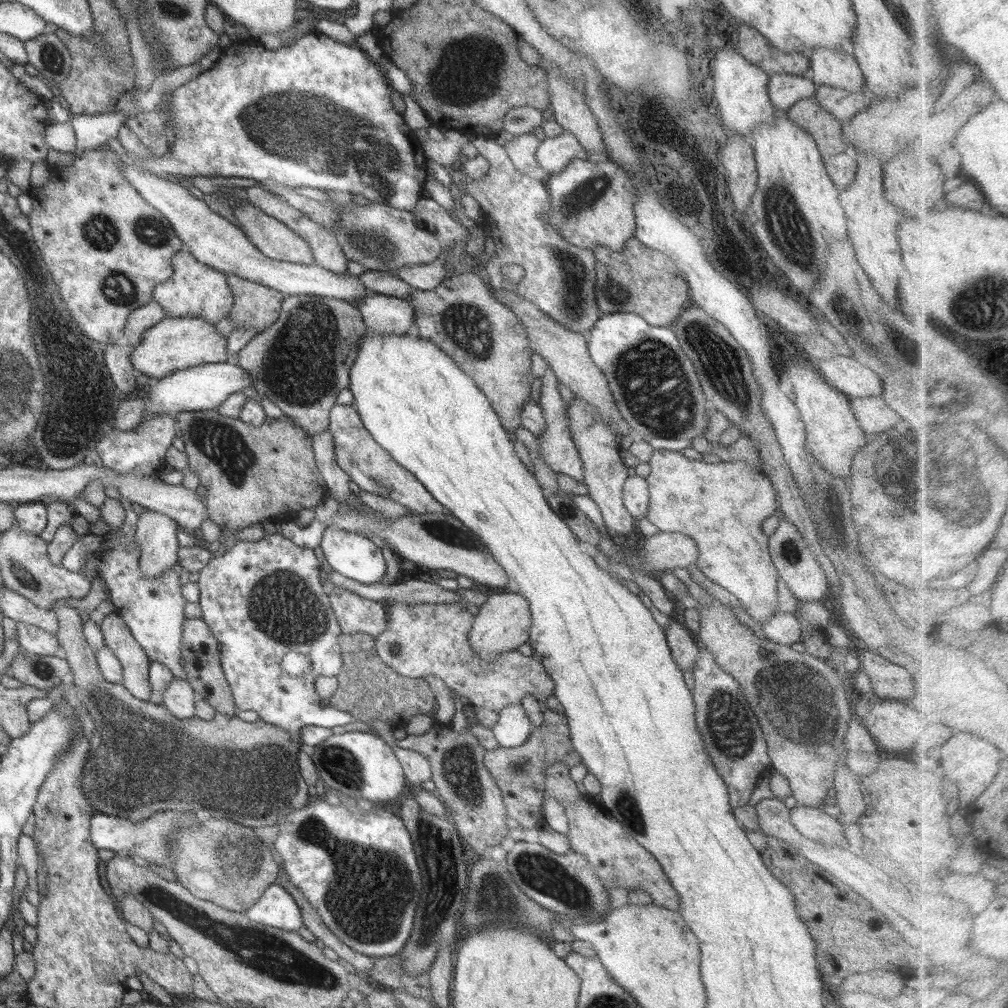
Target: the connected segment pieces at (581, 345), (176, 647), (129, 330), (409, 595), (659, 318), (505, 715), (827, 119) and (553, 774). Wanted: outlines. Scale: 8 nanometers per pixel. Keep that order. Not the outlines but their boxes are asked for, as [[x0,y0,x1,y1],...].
[[486,280,630,440],[92,527,187,679],[122,300,168,346],[328,573,462,604],[593,236,692,326],[491,705,535,748],[786,97,857,190],[545,762,581,804]]

